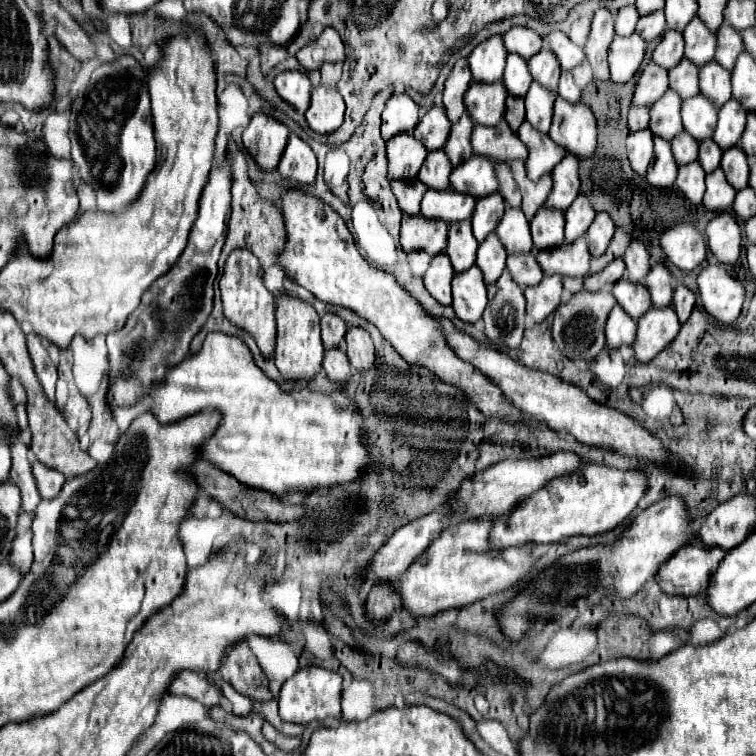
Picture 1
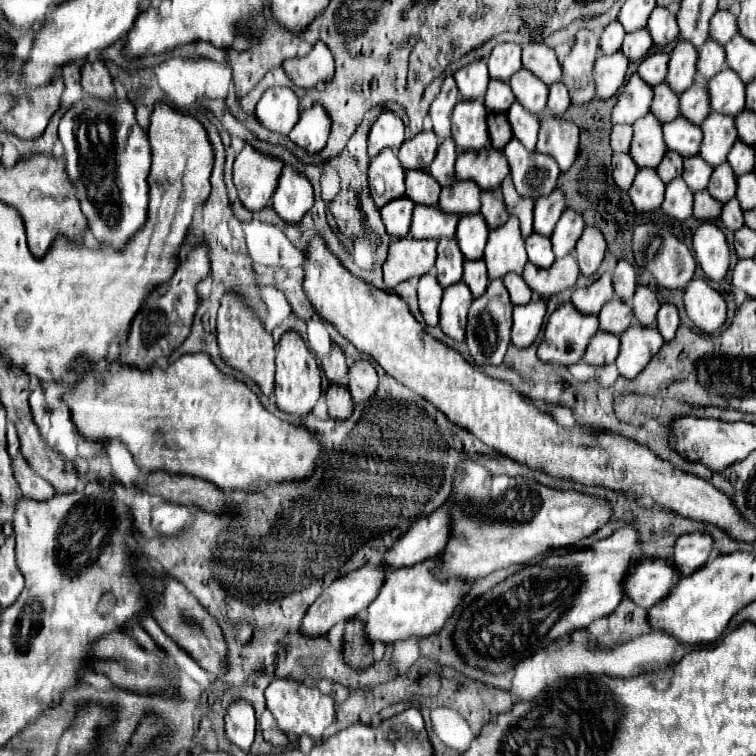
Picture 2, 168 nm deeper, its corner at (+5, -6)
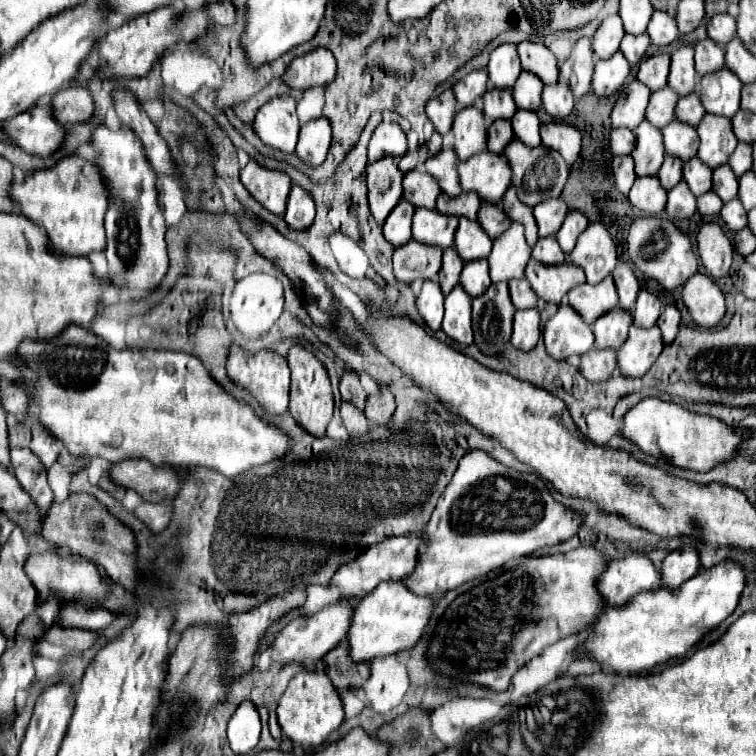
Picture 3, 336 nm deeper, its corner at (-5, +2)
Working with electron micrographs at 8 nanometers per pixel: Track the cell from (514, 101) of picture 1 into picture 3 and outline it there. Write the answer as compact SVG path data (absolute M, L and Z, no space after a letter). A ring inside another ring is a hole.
M495 120L495 122L491 122L491 126L489 126L489 150L491 152L497 152L497 154L501 154L503 152L503 148L513 140L513 132L511 132L511 122L509 120Z

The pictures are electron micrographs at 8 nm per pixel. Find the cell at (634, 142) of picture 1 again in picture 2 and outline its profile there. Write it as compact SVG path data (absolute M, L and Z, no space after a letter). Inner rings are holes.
M629 154L613 156L613 180L621 190L629 190L629 184L633 184L633 176L637 174L637 166L633 160L629 160Z

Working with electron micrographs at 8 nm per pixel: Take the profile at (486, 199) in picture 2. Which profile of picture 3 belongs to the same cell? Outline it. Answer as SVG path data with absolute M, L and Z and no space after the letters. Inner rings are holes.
M481 204L477 220L491 238L497 238L499 234L503 234L511 224L511 220L507 218L507 214L499 204Z

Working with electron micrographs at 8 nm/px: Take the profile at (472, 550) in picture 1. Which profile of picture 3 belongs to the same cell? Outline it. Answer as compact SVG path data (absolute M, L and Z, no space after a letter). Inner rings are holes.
M391 580L387 584L379 584L379 588L375 588L375 592L369 592L355 608L355 616L351 620L351 628L347 634L351 658L355 662L365 662L377 656L413 648L423 638L435 602L437 602L435 596L415 596L415 592L411 592L403 584L403 580Z

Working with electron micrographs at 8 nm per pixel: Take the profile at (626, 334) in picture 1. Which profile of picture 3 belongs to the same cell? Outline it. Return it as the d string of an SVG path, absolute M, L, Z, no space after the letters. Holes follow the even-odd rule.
M603 348L603 350L589 350L581 356L581 374L591 382L601 382L611 378L611 372L617 366L617 350Z

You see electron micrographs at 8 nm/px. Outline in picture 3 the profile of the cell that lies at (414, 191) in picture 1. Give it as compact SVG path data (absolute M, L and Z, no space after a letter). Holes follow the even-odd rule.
M399 200L399 204L391 210L383 224L383 234L393 246L401 246L411 240L411 216L415 214L415 206L407 204L407 200Z

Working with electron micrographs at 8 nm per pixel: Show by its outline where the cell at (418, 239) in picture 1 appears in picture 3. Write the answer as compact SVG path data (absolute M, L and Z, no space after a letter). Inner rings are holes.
M415 240L395 248L393 272L397 280L407 284L411 284L415 278L437 280L435 276L441 268L441 252L443 250L439 248L427 248L427 244L415 244Z

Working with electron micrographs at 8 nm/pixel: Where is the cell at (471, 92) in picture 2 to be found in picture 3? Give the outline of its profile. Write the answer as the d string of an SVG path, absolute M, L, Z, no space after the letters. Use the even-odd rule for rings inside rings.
M485 68L469 72L465 78L461 78L459 82L453 84L453 92L455 92L457 102L461 106L477 104L477 100L487 92L487 82L489 82L489 76L487 76Z

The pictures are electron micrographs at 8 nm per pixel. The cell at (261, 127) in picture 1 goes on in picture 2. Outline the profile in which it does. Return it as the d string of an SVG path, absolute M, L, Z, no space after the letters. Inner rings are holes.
M245 144L233 164L233 182L243 206L255 212L271 206L271 196L277 188L281 170L283 162L279 158L259 154Z

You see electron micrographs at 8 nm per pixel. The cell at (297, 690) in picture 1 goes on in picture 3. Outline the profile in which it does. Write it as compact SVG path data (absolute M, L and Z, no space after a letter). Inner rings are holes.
M303 670L295 678L291 678L289 686L281 694L277 704L277 718L283 732L293 740L293 744L299 744L305 748L305 752L309 752L311 746L323 744L327 736L343 722L343 706L339 700L339 692L335 692L335 686L327 674Z

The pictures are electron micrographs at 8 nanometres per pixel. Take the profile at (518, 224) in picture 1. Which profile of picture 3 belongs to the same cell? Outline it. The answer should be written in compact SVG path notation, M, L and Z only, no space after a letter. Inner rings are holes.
M511 222L509 230L493 240L493 250L487 258L491 280L503 282L523 278L527 260L531 260L531 246L525 240L523 226L519 226L519 222Z

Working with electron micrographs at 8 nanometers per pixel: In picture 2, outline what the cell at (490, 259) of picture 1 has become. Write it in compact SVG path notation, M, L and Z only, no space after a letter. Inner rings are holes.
M467 260L463 264L463 282L473 292L473 298L481 296L481 292L485 292L487 284L489 284L487 272L485 272L485 262L483 260Z

